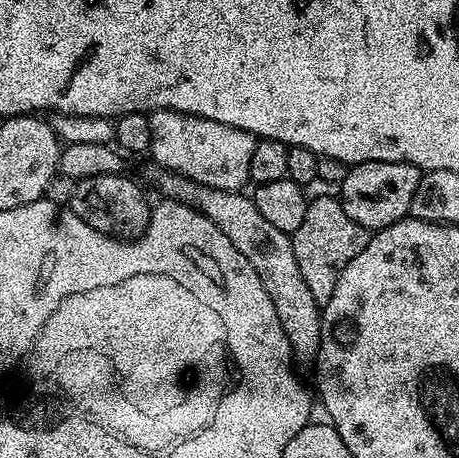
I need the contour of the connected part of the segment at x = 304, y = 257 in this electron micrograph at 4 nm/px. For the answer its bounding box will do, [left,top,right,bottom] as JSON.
[291,198,369,308]

